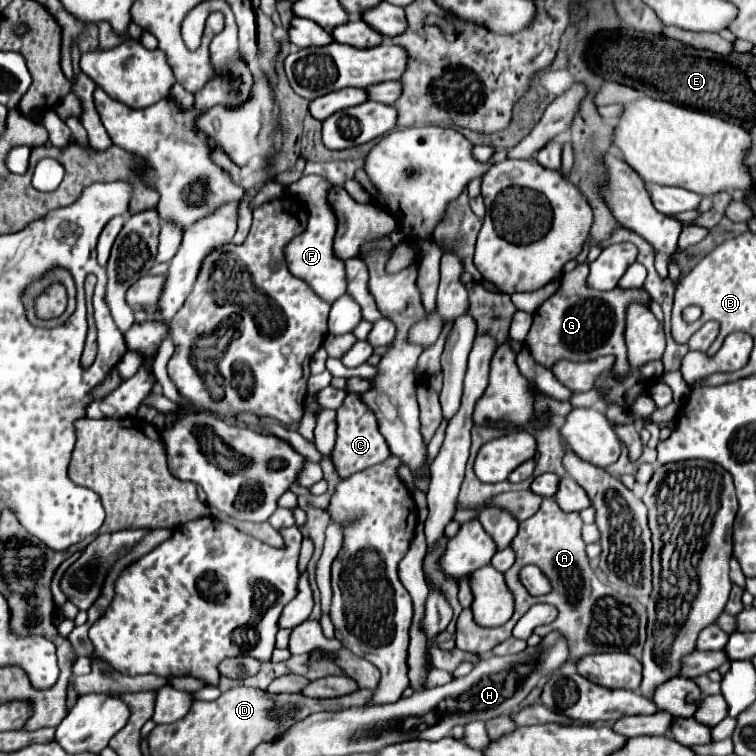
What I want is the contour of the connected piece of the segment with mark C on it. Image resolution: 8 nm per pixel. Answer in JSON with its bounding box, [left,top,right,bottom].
[331,392,389,478]

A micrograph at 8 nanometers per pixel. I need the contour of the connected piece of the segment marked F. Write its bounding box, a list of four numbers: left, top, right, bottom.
[285,174,347,304]

